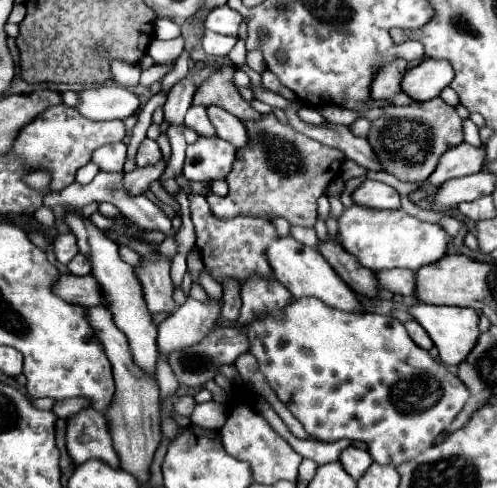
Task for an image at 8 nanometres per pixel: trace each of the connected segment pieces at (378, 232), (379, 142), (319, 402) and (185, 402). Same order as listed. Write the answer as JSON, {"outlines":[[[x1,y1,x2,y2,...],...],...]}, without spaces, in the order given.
{"outlines":[[[351,205,339,217,339,241,349,253,359,257,359,263,363,263,363,267,369,267,371,271,395,267,417,271,421,265,435,263,443,255,447,255,447,245,451,237,439,225,419,221,407,215,403,209,373,211]],[[439,97,429,101,417,101,411,105,387,105,383,107,383,115,371,121,367,141,373,147,381,171,389,173,389,163,405,163,403,171,411,171,407,175,409,181,421,183,431,175,431,171,437,167,439,157,449,147,463,143,461,117,451,105,447,105]],[[293,299,285,311,275,311,245,325,251,333,251,353,257,357,271,389,301,421,305,431,325,443,339,439,363,441,381,465,399,467,431,447,451,425,469,399,465,383,449,373,425,349,417,347,401,321,391,315,347,313,319,299]],[[189,395,177,397,177,399,175,399,175,403,173,403,175,411,177,411,179,415,185,415,185,417,189,417,189,415,193,413,195,405,197,405,197,403,195,403,195,399,193,399,193,397,189,397]]]}

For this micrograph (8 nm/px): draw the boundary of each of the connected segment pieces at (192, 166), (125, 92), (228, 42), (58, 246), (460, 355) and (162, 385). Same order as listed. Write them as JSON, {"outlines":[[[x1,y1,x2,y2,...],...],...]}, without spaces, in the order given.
{"outlines":[[[199,137,193,145,187,147,187,159,183,167,183,175,189,181,215,181,225,179,233,167,235,147,231,143,215,137,203,139]],[[105,83,91,87,79,93,81,103,77,105,79,113,93,121,113,121,127,119,139,109,139,97,127,87]],[[213,31,203,33,203,49,209,55,225,57,233,49,235,43,237,43,237,37,231,37,231,35,219,35]],[[73,233,57,235,57,237,53,239,53,253,55,253,55,257,57,257,59,263,67,265,67,263,77,255,77,245,75,245]],[[417,303,409,309,409,313,413,315,415,321,421,323,421,327,425,327,431,341,439,349,439,357,445,365,459,365,469,355,471,347,475,347,475,343,481,335,479,315,475,309,469,309,469,307,439,307,439,305]],[[159,355,157,359,157,371,155,371,155,379,157,379,157,385,159,385,159,395,161,395,161,403,165,403,165,399,175,393,175,389,179,387,179,383,175,381,175,375,169,367,169,363]]]}

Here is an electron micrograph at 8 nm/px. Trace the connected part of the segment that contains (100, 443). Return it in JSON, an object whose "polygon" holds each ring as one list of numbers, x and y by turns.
{"polygon":[[95,409,79,411,79,415,69,417,65,441,75,465,87,459,103,459,111,467,119,467,119,455,113,449,107,419]]}

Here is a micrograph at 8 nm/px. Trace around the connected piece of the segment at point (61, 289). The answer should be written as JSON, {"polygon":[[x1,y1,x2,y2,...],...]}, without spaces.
{"polygon":[[59,275,53,283,53,293,59,295,67,303,83,305,83,307,93,307,101,305,103,297,99,295,99,287,93,279,93,275,85,277,75,277,75,275]]}

